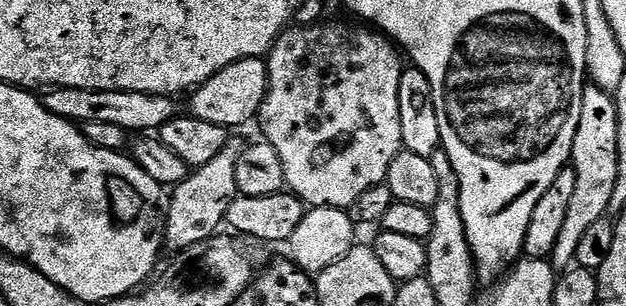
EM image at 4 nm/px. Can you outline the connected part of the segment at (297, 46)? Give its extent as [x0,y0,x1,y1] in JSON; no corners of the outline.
[257,20,404,208]

